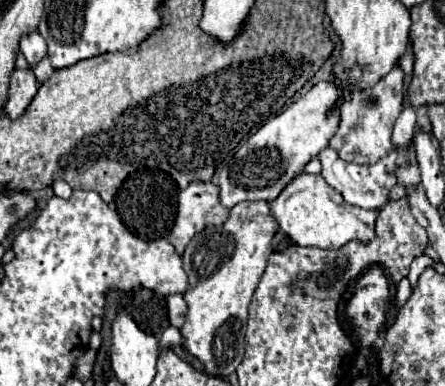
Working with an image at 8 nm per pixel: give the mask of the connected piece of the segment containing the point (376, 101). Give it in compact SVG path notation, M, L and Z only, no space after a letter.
M395 65L393 71L387 73L371 89L351 93L351 99L345 101L345 105L341 107L341 121L335 137L329 141L329 147L335 149L343 161L357 165L377 163L393 149L391 131L401 109L403 109L403 71L399 69L399 65Z

